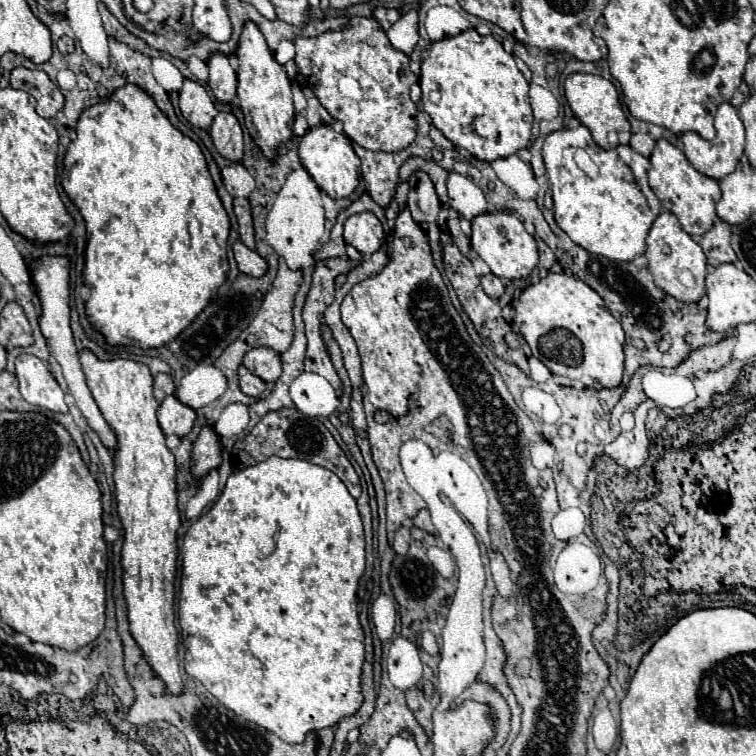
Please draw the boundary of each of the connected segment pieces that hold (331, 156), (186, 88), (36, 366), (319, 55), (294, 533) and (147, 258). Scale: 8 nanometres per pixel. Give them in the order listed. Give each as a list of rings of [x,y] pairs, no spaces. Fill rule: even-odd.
[[[321,124],[321,126],[309,128],[307,134],[299,142],[299,158],[301,158],[301,164],[305,166],[305,170],[311,174],[311,178],[317,182],[317,186],[323,192],[327,192],[331,198],[345,198],[359,184],[361,160],[353,152],[351,140],[341,132],[335,132],[331,126]]]
[[[185,80],[179,96],[181,96],[179,106],[181,106],[183,116],[191,124],[209,130],[209,126],[217,114],[217,108],[215,108],[213,100],[209,98],[205,86],[199,84],[197,80]]]
[[[19,354],[15,360],[15,376],[19,380],[21,396],[35,406],[51,412],[67,412],[65,394],[51,376],[47,362],[33,354]]]
[[[353,16],[345,30],[339,32],[323,32],[315,38],[299,36],[295,40],[295,64],[299,70],[313,70],[307,76],[309,88],[315,92],[319,102],[329,110],[329,114],[337,120],[343,120],[345,134],[367,150],[383,150],[397,152],[409,146],[415,140],[417,130],[417,106],[409,96],[411,84],[417,76],[409,70],[409,56],[401,50],[395,50],[387,38],[387,34],[379,28],[375,18]]]
[[[271,456],[261,464],[249,466],[245,470],[239,470],[227,478],[225,490],[217,498],[217,502],[211,506],[209,512],[205,512],[191,528],[187,530],[183,538],[183,568],[181,568],[181,592],[179,592],[179,624],[181,624],[181,636],[185,646],[185,670],[189,676],[195,676],[203,682],[203,686],[229,710],[243,716],[245,720],[255,722],[261,728],[267,728],[275,732],[285,742],[303,742],[305,734],[311,730],[321,730],[327,726],[337,724],[341,718],[351,716],[359,710],[363,704],[361,694],[361,666],[363,666],[363,654],[365,654],[365,636],[359,626],[357,616],[357,584],[365,570],[365,540],[363,540],[363,524],[361,516],[355,504],[355,498],[347,492],[345,484],[327,468],[311,464],[307,460],[283,460],[279,456]],[[251,520],[275,520],[277,532],[275,534],[275,552],[267,556],[259,556],[255,552],[243,550],[249,546],[241,546],[241,530],[247,528],[247,522]]]
[[[125,84],[123,88],[117,88],[109,100],[93,104],[91,108],[83,110],[77,122],[77,138],[75,142],[69,144],[65,162],[63,162],[63,180],[65,180],[65,192],[73,200],[73,204],[79,208],[81,216],[85,218],[87,224],[87,250],[85,250],[85,272],[83,280],[91,288],[91,296],[85,302],[87,316],[91,324],[101,330],[107,338],[109,344],[113,346],[139,346],[139,348],[159,348],[167,342],[171,342],[181,330],[185,330],[195,316],[209,304],[213,292],[225,282],[227,272],[229,272],[229,262],[227,262],[227,236],[229,236],[229,216],[221,204],[221,198],[215,190],[213,178],[209,174],[205,156],[195,140],[185,136],[181,130],[177,130],[165,116],[165,112],[159,112],[159,106],[143,88],[137,84]]]

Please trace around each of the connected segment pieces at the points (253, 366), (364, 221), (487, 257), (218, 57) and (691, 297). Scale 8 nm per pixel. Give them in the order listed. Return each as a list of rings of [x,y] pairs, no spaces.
[[[253,348],[245,354],[243,358],[243,366],[257,374],[261,380],[265,382],[275,382],[281,376],[281,358],[279,352],[271,350],[271,348]]]
[[[361,212],[345,220],[343,238],[347,244],[355,246],[361,254],[373,254],[383,242],[383,228],[375,214]]]
[[[493,210],[479,214],[471,220],[471,248],[489,264],[491,272],[503,280],[525,278],[537,266],[537,244],[535,238],[525,230],[521,218],[509,210]]]
[[[221,52],[211,54],[209,62],[209,86],[219,102],[231,102],[235,98],[237,76],[229,64],[229,58]]]
[[[661,212],[657,220],[651,226],[651,232],[647,236],[647,252],[649,260],[649,272],[655,280],[655,284],[669,296],[681,300],[681,302],[699,302],[705,296],[705,274],[707,274],[707,258],[703,256],[703,250],[699,244],[683,232],[679,220],[671,212]]]

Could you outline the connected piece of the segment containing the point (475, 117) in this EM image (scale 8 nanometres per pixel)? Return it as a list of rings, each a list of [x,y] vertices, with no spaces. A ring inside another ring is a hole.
[[[475,28],[459,32],[459,36],[449,36],[437,42],[431,42],[427,54],[421,62],[421,100],[425,112],[431,116],[431,124],[439,128],[457,148],[469,150],[475,158],[493,162],[503,156],[517,154],[531,142],[531,126],[533,126],[533,112],[529,104],[529,82],[521,74],[515,64],[513,54],[505,52],[503,44],[497,42],[493,36],[481,36]],[[437,91],[440,100],[437,103],[429,100],[430,93]]]

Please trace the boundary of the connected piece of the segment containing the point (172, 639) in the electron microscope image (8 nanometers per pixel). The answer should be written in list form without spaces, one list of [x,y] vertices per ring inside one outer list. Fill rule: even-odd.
[[[81,350],[79,358],[91,394],[119,440],[119,450],[113,456],[113,478],[117,512],[125,528],[121,564],[125,570],[123,592],[131,634],[157,676],[165,680],[169,692],[179,694],[183,684],[177,666],[173,584],[177,564],[177,530],[181,520],[175,492],[175,456],[169,452],[155,416],[159,402],[153,396],[153,376],[145,364],[127,358],[101,360],[91,350]]]

